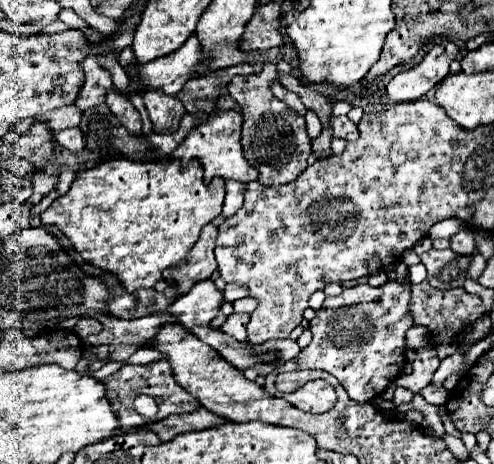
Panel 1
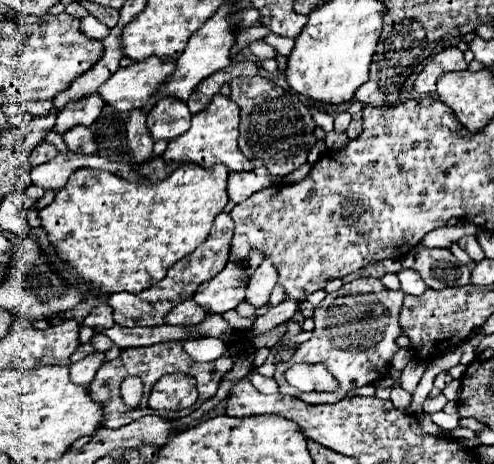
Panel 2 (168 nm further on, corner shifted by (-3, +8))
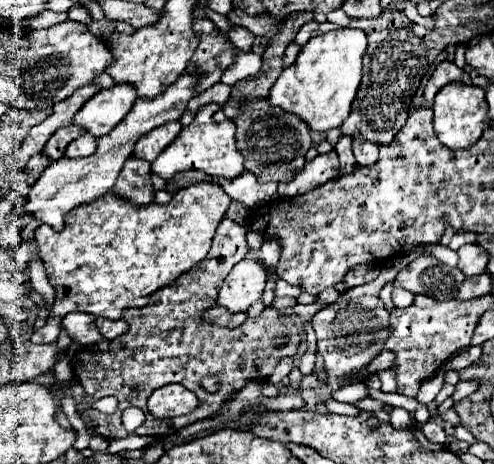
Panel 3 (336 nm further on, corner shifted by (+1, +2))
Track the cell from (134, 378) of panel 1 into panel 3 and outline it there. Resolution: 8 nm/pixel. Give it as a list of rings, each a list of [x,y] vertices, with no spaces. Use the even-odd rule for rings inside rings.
[[[224,218],[220,222],[220,228],[216,228],[212,248],[202,262],[198,262],[192,270],[180,274],[180,278],[176,278],[174,284],[156,290],[148,306],[124,310],[124,318],[130,328],[128,328],[128,334],[122,334],[120,338],[114,338],[110,342],[110,348],[108,348],[110,354],[94,352],[94,350],[80,350],[70,360],[74,378],[80,380],[80,384],[86,390],[86,398],[84,398],[86,406],[80,406],[80,410],[84,416],[96,422],[96,434],[104,438],[126,438],[128,432],[124,430],[120,416],[128,406],[138,406],[146,414],[144,424],[136,428],[134,434],[166,436],[170,432],[176,432],[196,420],[204,420],[212,416],[230,392],[244,388],[244,384],[250,380],[258,380],[258,378],[264,380],[266,376],[272,374],[280,358],[296,354],[298,344],[300,344],[298,328],[290,322],[287,313],[279,313],[272,306],[264,308],[258,317],[248,317],[242,326],[234,330],[206,324],[200,320],[202,310],[214,306],[222,280],[228,276],[232,266],[244,258],[246,252],[248,252],[246,228],[236,224],[234,220]],[[280,334],[286,334],[290,342],[286,342],[284,346],[274,346],[272,342]],[[206,376],[218,378],[216,392],[204,392],[202,380]],[[170,382],[178,382],[190,388],[192,392],[196,392],[200,400],[198,408],[184,418],[156,420],[148,412],[146,400],[156,388],[170,384]],[[102,396],[118,398],[120,404],[114,414],[98,414],[98,416],[94,414],[96,410],[90,408],[90,404]]]

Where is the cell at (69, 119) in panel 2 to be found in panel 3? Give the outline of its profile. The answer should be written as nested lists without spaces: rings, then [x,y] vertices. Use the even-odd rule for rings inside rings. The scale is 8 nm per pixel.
[[[62,126],[62,128],[58,128],[52,136],[50,136],[50,140],[46,142],[46,146],[44,146],[44,154],[48,154],[48,158],[50,160],[58,160],[62,154],[64,154],[64,150],[66,150],[66,146],[68,146],[68,142],[72,142],[74,138],[78,138],[80,134],[84,134],[84,130],[80,130],[80,126]]]

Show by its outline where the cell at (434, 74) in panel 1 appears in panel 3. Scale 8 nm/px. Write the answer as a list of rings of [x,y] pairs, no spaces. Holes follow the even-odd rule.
[[[444,60],[444,62],[440,62],[440,64],[436,66],[434,74],[430,76],[430,80],[428,80],[426,88],[424,88],[424,100],[426,100],[426,102],[432,102],[434,96],[436,96],[436,92],[438,92],[442,86],[450,84],[450,82],[470,84],[470,76],[468,76],[462,68],[458,68],[454,62]]]

